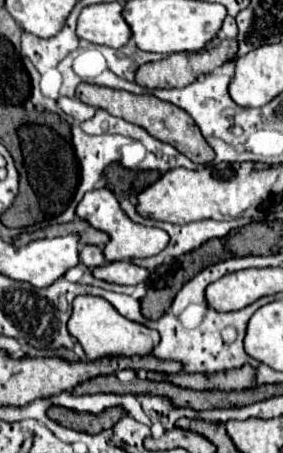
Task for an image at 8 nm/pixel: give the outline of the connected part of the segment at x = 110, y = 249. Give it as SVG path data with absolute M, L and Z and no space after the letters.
M108 188L88 192L88 194L82 198L82 202L78 204L76 214L78 214L80 218L88 220L94 228L104 230L104 232L110 234L110 242L104 246L104 256L106 256L108 262L114 262L114 260L132 260L132 258L148 258L148 256L160 254L160 252L168 246L168 240L170 240L168 232L164 232L162 228L134 224L134 222L124 214L124 210L120 208L120 202L118 202L116 194L110 192Z

